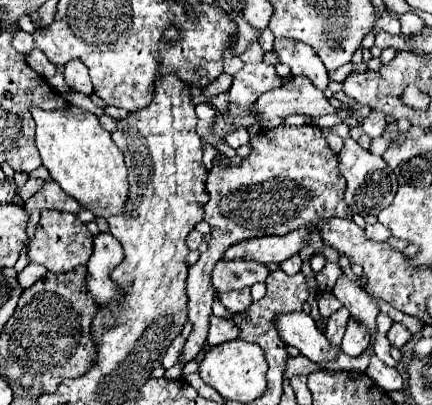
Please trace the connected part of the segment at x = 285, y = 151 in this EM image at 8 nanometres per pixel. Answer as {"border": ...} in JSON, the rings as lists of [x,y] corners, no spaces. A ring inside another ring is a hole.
{"border":[[[278,126],[274,130],[262,130],[256,136],[252,136],[252,152],[248,158],[242,160],[238,166],[212,166],[206,182],[206,190],[210,194],[210,200],[204,208],[204,220],[212,226],[212,240],[208,242],[208,250],[200,254],[198,262],[190,266],[188,280],[186,280],[186,292],[188,292],[188,320],[192,322],[192,332],[186,338],[186,344],[180,352],[178,362],[186,364],[196,358],[196,354],[202,350],[206,336],[208,336],[208,326],[210,326],[210,316],[212,316],[212,300],[214,300],[214,288],[210,280],[210,272],[214,264],[224,256],[226,248],[248,238],[256,236],[282,236],[292,230],[300,230],[306,226],[316,226],[324,218],[340,216],[340,218],[350,218],[352,210],[344,202],[344,188],[346,180],[338,172],[338,156],[328,148],[322,132],[318,126]]]}

